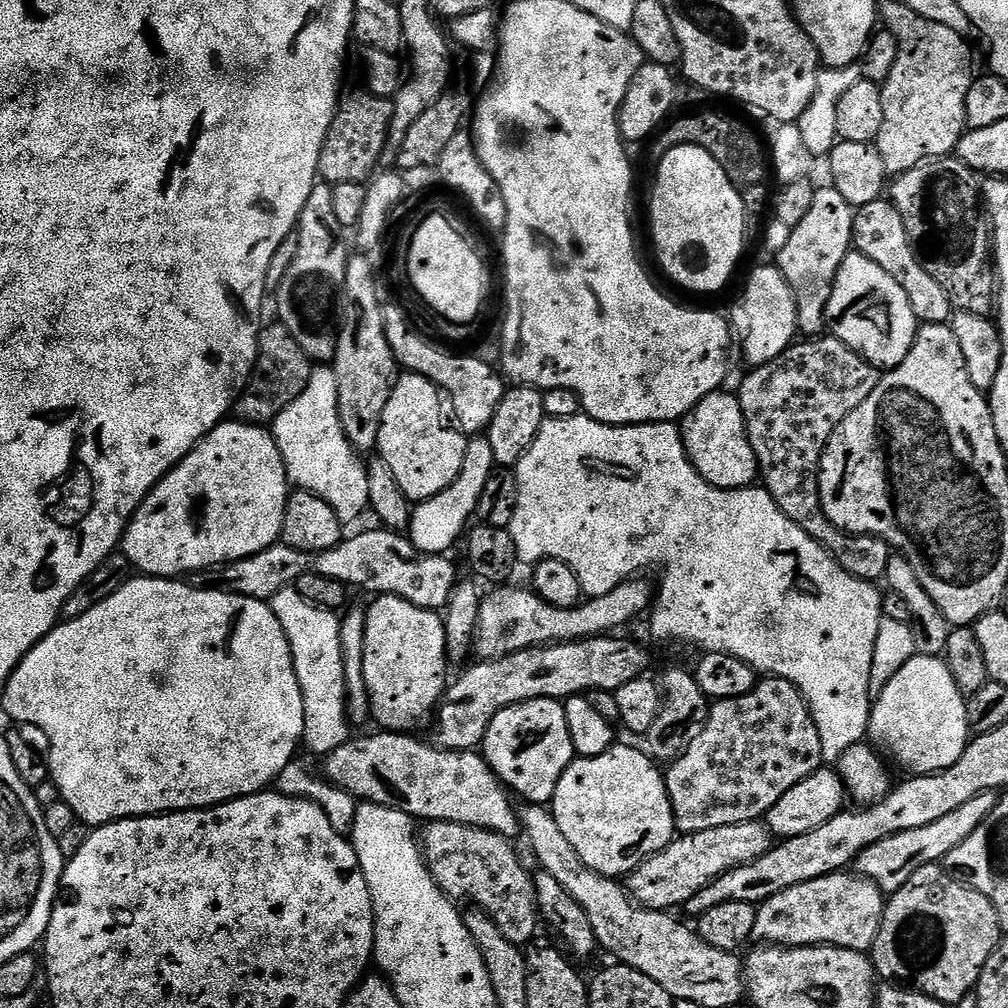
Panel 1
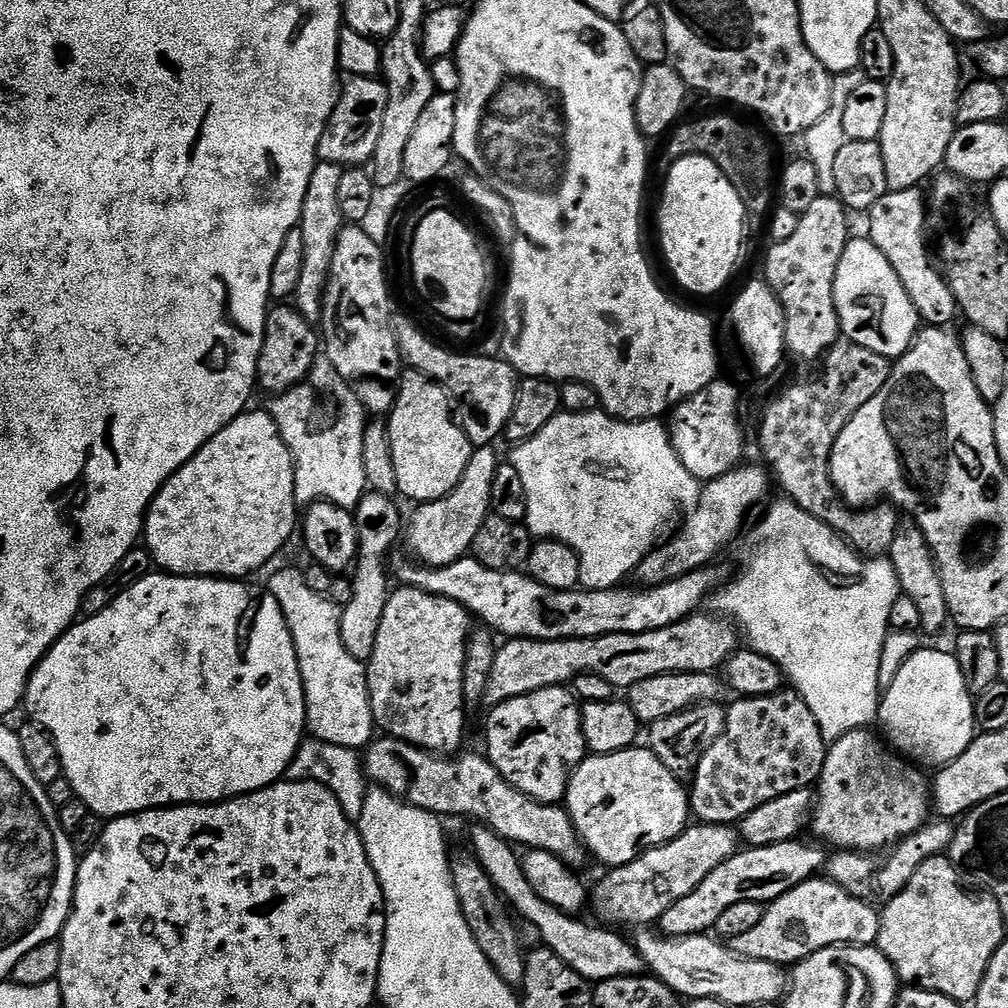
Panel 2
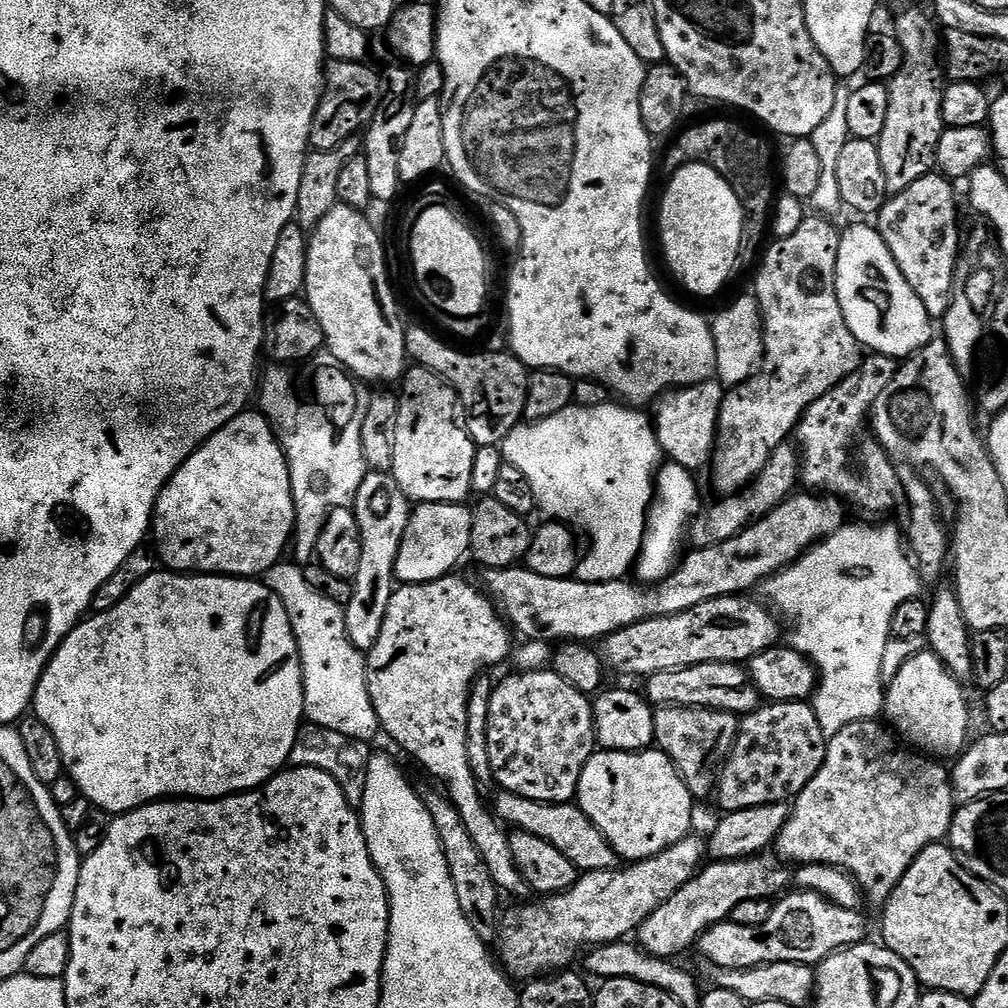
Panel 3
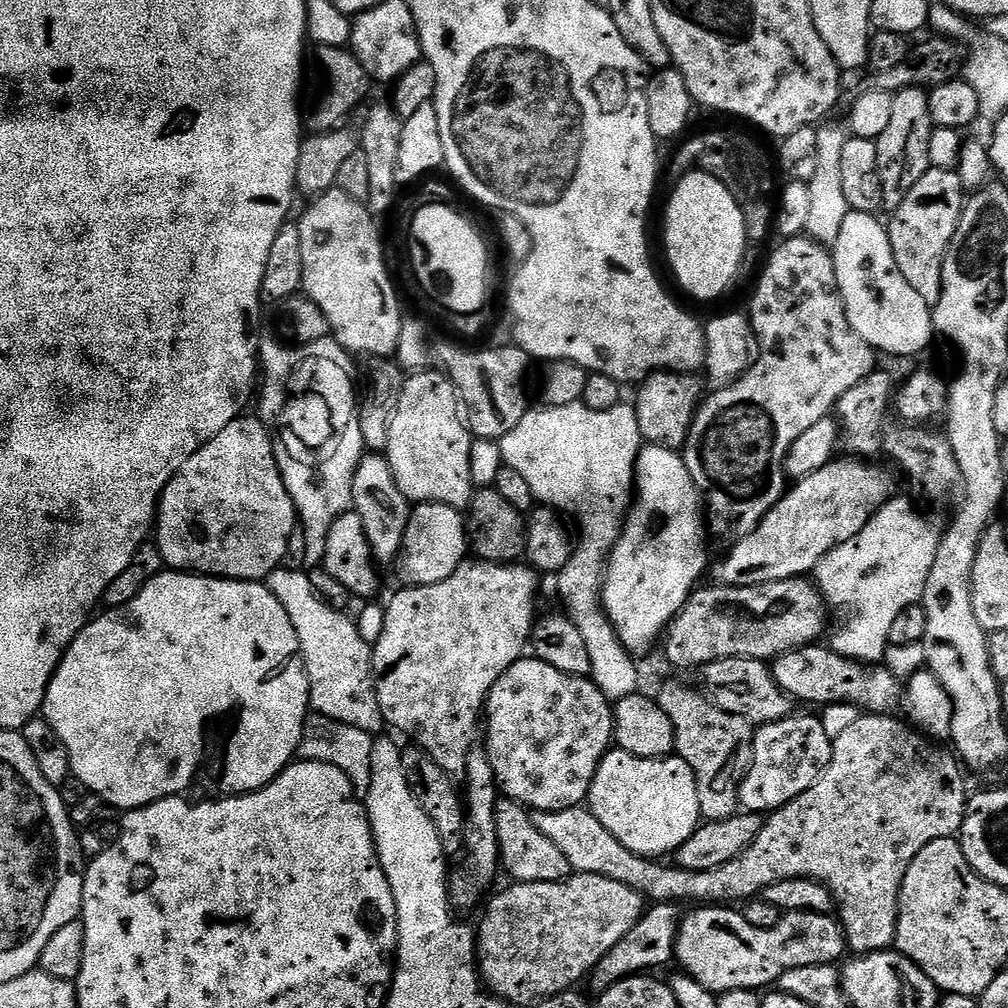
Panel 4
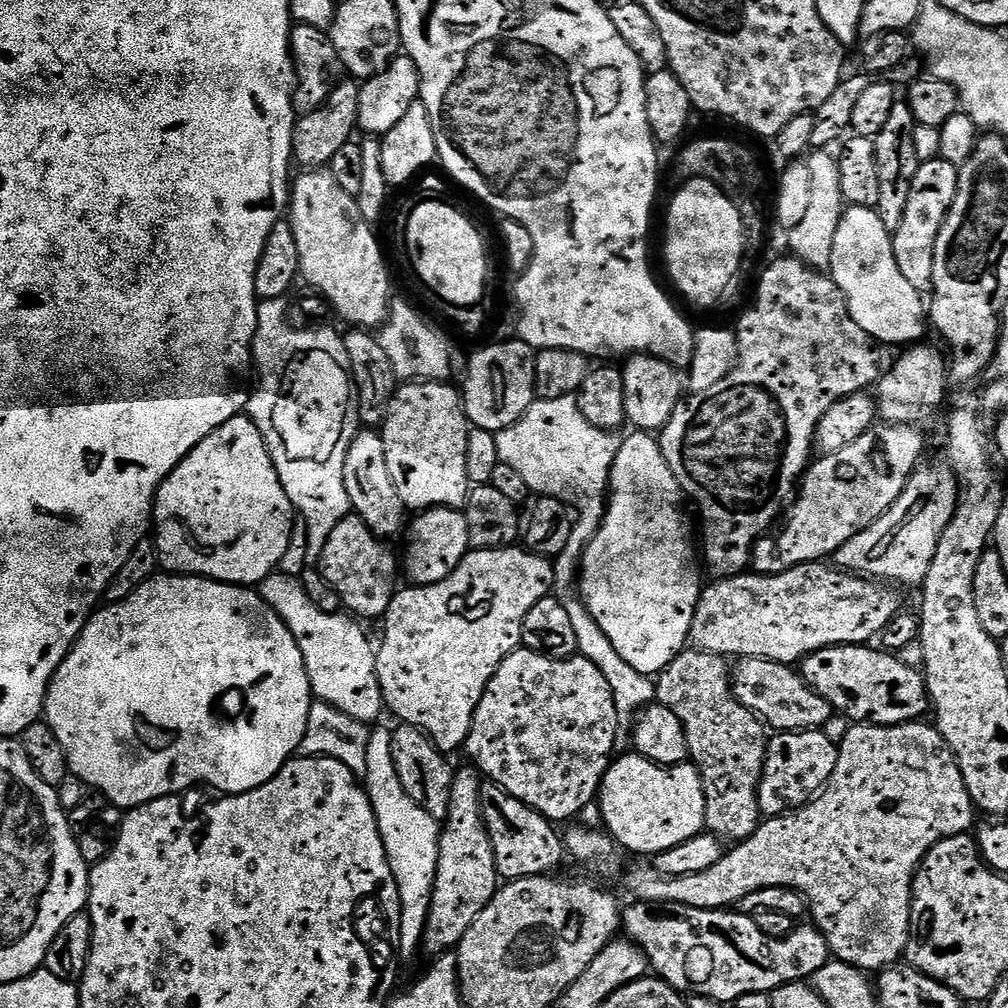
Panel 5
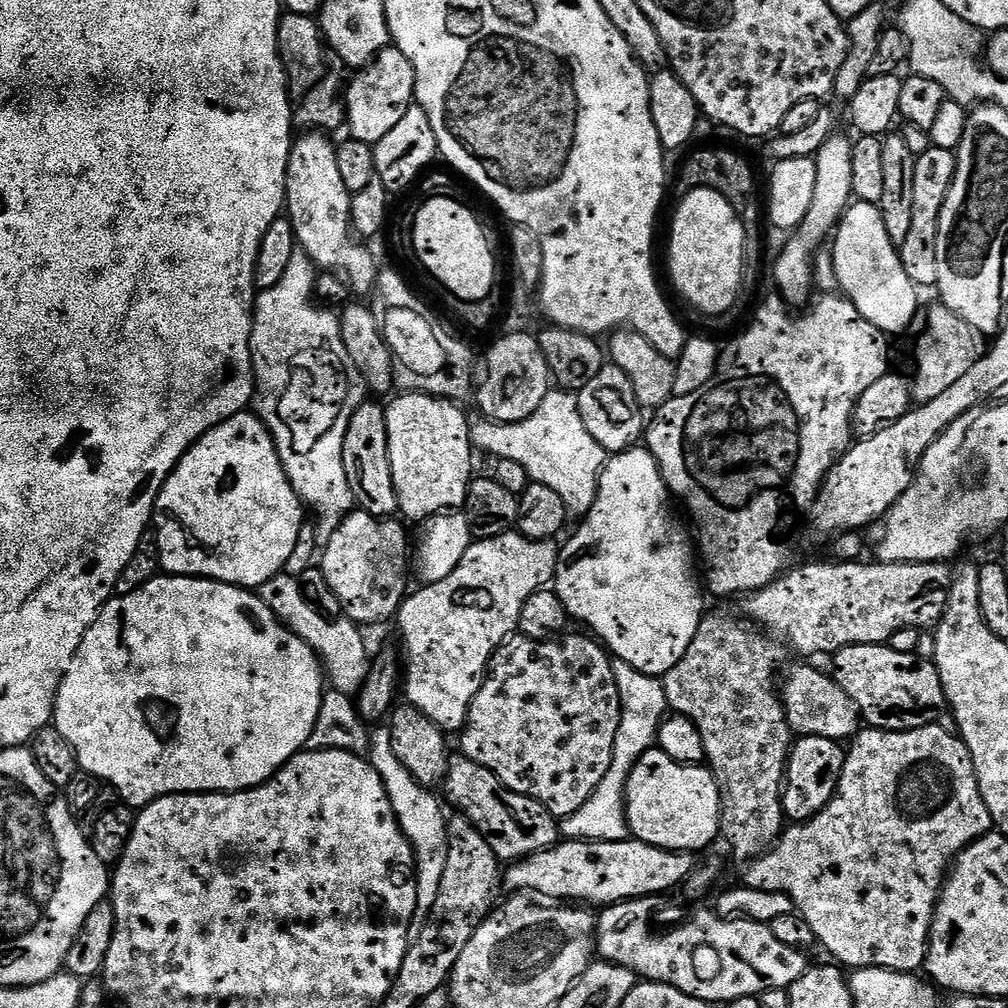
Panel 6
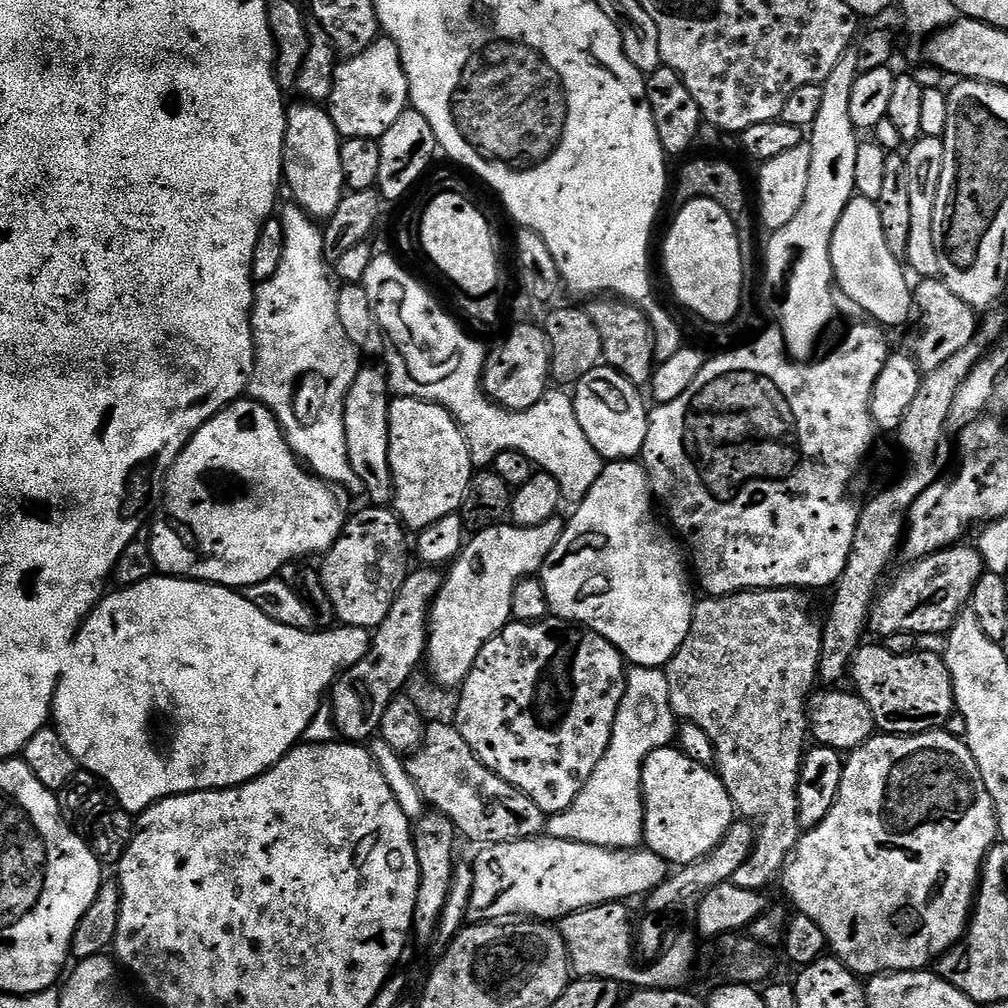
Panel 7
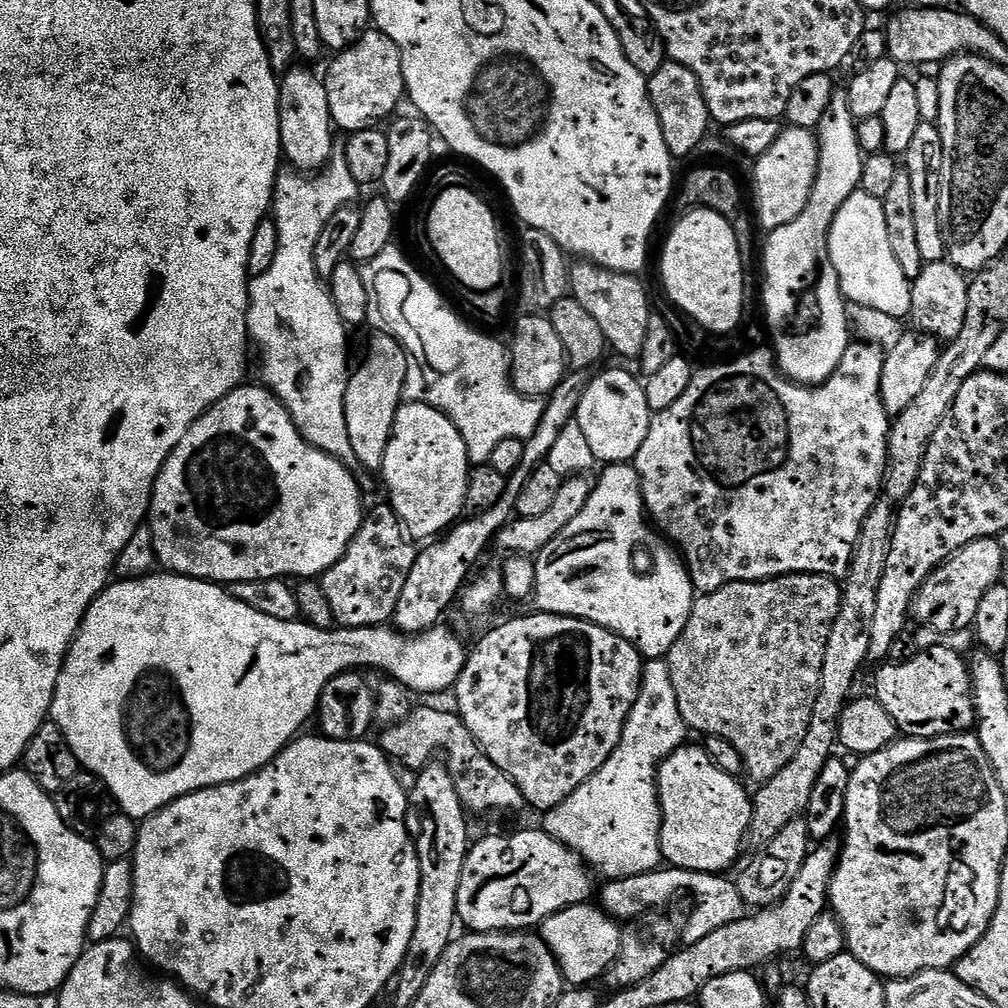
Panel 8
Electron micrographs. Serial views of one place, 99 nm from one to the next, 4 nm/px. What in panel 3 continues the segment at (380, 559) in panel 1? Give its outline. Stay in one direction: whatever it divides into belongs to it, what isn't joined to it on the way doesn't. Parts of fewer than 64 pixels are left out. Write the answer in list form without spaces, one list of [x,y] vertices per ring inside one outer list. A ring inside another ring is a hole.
[[[820,494],[800,495],[789,496],[734,538],[710,548],[689,551],[678,567],[658,584],[637,586],[627,584],[629,581],[624,578],[605,584],[587,584],[575,578],[555,580],[542,578],[542,574],[534,574],[526,566],[517,566],[487,569],[483,573],[482,588],[507,623],[528,640],[596,642],[620,628],[653,620],[655,616],[673,616],[707,600],[751,593],[748,591],[755,584],[763,585],[793,564],[838,527],[835,499],[825,499]]]

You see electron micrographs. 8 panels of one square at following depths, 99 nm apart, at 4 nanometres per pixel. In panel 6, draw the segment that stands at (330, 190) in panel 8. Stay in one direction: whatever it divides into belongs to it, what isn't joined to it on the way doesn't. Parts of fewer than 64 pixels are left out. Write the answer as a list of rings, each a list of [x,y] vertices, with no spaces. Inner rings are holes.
[[[297,250],[294,256],[290,258],[290,266],[287,267],[286,274],[282,274],[282,282],[278,282],[278,286],[270,286],[269,288],[263,289],[263,291],[255,297],[254,315],[252,318],[252,371],[256,374],[256,395],[254,397],[255,415],[263,420],[268,428],[269,434],[274,438],[276,449],[280,455],[280,461],[286,470],[288,480],[292,484],[293,490],[295,490],[296,495],[300,497],[305,505],[310,506],[311,515],[313,512],[313,514],[317,516],[316,532],[321,536],[321,541],[327,542],[334,534],[334,530],[338,530],[341,520],[345,520],[357,507],[354,494],[350,490],[350,482],[346,482],[346,466],[342,462],[342,446],[344,445],[350,418],[354,414],[356,407],[365,399],[366,389],[364,379],[354,375],[354,369],[350,362],[350,354],[346,354],[346,342],[342,342],[339,315],[327,307],[318,306],[317,301],[314,299],[317,275],[318,269],[316,265],[312,263],[312,259],[302,250]]]

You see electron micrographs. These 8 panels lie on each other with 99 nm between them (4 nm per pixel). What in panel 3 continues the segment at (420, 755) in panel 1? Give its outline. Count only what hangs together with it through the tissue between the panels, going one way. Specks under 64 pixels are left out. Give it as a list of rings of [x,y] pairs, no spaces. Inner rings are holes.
[[[500,790],[497,793],[494,812],[501,821],[509,825],[512,823],[513,829],[534,834],[534,838],[542,838],[542,842],[550,842],[550,846],[566,854],[566,858],[570,858],[570,862],[574,862],[581,873],[610,872],[617,867],[618,857],[610,842],[575,803],[539,804],[530,798],[515,796],[512,792]]]

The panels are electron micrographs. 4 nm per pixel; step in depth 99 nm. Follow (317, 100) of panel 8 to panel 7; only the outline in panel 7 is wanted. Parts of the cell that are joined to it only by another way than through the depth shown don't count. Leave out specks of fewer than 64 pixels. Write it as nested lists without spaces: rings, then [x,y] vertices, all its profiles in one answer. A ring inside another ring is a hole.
[[[299,102],[287,109],[288,121],[284,135],[283,183],[292,191],[295,207],[301,208],[317,222],[327,222],[338,210],[338,202],[346,194],[342,178],[340,132],[330,114],[319,103]]]

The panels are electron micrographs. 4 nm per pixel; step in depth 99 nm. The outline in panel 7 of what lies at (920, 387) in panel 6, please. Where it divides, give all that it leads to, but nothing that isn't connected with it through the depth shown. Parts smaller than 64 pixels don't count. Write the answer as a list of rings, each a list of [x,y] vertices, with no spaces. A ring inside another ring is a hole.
[[[924,278],[914,288],[914,308],[920,312],[920,325],[912,336],[911,355],[925,373],[941,368],[954,354],[974,343],[978,327],[977,313],[940,278]]]

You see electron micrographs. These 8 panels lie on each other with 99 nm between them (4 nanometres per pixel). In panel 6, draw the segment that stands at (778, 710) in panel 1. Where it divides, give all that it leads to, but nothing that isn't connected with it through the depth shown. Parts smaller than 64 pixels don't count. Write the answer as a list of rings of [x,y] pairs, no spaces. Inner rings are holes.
[[[801,736],[788,754],[788,766],[784,773],[784,786],[780,801],[785,817],[799,822],[814,818],[834,798],[838,782],[842,778],[846,748],[843,743],[830,738]]]

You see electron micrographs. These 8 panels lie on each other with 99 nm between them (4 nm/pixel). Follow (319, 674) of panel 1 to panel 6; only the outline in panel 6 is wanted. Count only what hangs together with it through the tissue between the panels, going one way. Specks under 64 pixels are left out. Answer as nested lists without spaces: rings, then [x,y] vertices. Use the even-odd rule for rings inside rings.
[[[281,574],[266,581],[258,590],[260,601],[276,615],[285,628],[314,649],[320,658],[327,683],[335,691],[355,693],[370,663],[370,651],[364,645],[364,636],[360,633],[363,631],[350,619],[331,620],[318,614],[318,610],[314,610],[314,606],[310,606],[310,602],[306,602],[306,598],[300,593],[299,579],[295,575],[288,575]]]

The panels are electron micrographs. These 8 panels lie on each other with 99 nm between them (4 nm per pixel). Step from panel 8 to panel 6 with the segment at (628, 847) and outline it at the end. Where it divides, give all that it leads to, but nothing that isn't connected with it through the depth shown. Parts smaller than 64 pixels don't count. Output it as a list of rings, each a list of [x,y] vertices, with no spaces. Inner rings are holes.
[[[613,659],[612,669],[620,695],[620,721],[618,734],[614,738],[612,761],[610,768],[606,770],[606,776],[602,778],[602,782],[598,782],[594,794],[590,794],[590,798],[586,798],[586,802],[582,802],[582,806],[578,806],[574,814],[559,821],[561,833],[569,840],[618,842],[629,839],[628,819],[624,809],[624,787],[628,784],[632,767],[640,761],[642,754],[646,754],[656,744],[660,724],[670,712],[663,679],[642,674],[634,670],[634,666],[617,659]]]

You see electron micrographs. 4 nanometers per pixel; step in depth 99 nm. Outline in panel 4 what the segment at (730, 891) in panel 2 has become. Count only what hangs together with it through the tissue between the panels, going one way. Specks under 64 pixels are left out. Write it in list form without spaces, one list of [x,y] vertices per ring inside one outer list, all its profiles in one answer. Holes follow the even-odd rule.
[[[660,902],[649,907],[641,916],[638,923],[614,946],[608,953],[596,963],[591,973],[590,981],[596,990],[603,990],[617,984],[628,976],[647,973],[648,968],[660,968],[663,964],[673,963],[676,954],[676,933],[682,923],[682,912],[672,902]],[[656,907],[656,908],[652,908]]]

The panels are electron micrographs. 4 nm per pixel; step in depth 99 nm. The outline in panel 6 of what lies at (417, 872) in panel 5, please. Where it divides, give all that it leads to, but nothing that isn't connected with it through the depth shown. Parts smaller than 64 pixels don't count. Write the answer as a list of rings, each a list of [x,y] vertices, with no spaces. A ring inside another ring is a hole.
[[[387,726],[380,727],[377,732],[375,729],[370,736],[370,762],[374,766],[374,770],[378,770],[382,782],[386,786],[390,806],[396,815],[396,821],[400,823],[404,837],[408,840],[409,845],[415,846],[417,849],[419,849],[418,847],[424,848],[427,844],[443,845],[446,812],[440,809],[439,802],[432,797],[433,793],[429,789],[423,788],[412,777],[410,770],[406,770],[406,766],[402,766],[402,762],[398,762],[398,757],[394,754],[390,730]]]

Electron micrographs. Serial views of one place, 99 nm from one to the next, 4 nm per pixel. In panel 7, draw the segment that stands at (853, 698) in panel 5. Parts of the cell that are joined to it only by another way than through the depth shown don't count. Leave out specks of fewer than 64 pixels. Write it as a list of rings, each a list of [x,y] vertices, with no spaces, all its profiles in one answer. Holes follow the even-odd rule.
[[[871,642],[865,643],[852,659],[850,680],[853,680],[855,691],[870,706],[870,714],[874,714],[874,722],[881,733],[890,736],[917,736],[919,732],[931,732],[945,727],[944,724],[956,712],[954,686],[950,678],[950,670],[946,666],[943,655],[938,653],[910,653],[909,656],[894,654],[886,646],[880,648]]]

